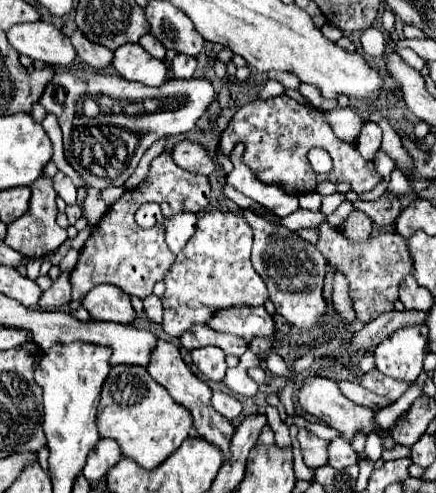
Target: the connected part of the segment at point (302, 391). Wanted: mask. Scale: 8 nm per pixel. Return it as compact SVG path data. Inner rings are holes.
M308 377L306 381L302 381L302 383L298 385L298 401L300 401L300 407L302 407L304 413L308 413L308 415L320 419L322 423L326 423L326 425L338 429L346 441L352 441L352 437L354 437L356 431L364 431L366 435L368 435L370 431L374 431L374 433L378 433L378 435L382 437L382 445L384 445L384 447L394 447L394 445L396 445L396 441L394 441L392 435L390 435L390 429L382 429L382 427L374 427L374 425L372 425L374 411L368 409L368 407L356 405L356 403L352 403L350 399L346 399L346 397L340 393L340 389L336 387L336 383L334 383L332 379L326 379L326 377Z

